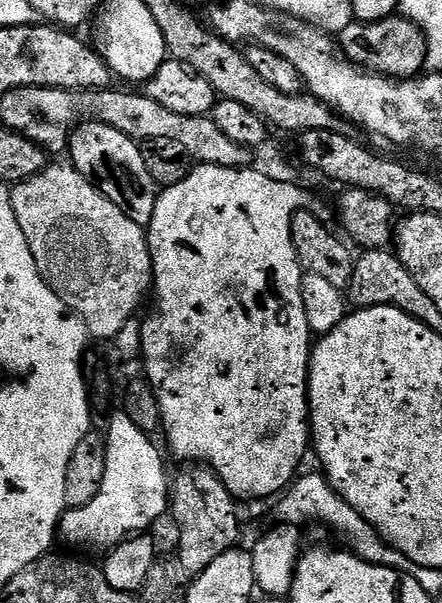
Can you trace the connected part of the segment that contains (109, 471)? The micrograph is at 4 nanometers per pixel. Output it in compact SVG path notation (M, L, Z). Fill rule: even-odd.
M125 411L115 412L109 420L107 432L104 431L103 434L107 456L103 485L90 504L66 509L58 526L60 541L63 540L69 549L77 551L74 553L85 556L91 556L87 554L93 552L107 552L132 536L148 531L145 529L153 525L164 513L166 515L169 510L169 475L167 476L165 472L165 464L160 452L152 443L150 435L137 428Z

